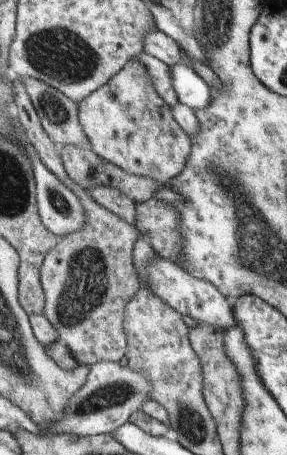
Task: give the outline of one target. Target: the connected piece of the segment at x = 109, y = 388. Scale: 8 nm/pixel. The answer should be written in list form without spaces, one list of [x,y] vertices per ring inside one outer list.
[[[96,363],[90,366],[85,384],[72,399],[68,401],[64,409],[64,419],[48,427],[52,433],[74,433],[76,435],[102,435],[114,433],[122,425],[126,425],[132,417],[132,413],[142,409],[144,401],[150,401],[150,389],[154,389],[154,383],[130,367],[120,363]]]

